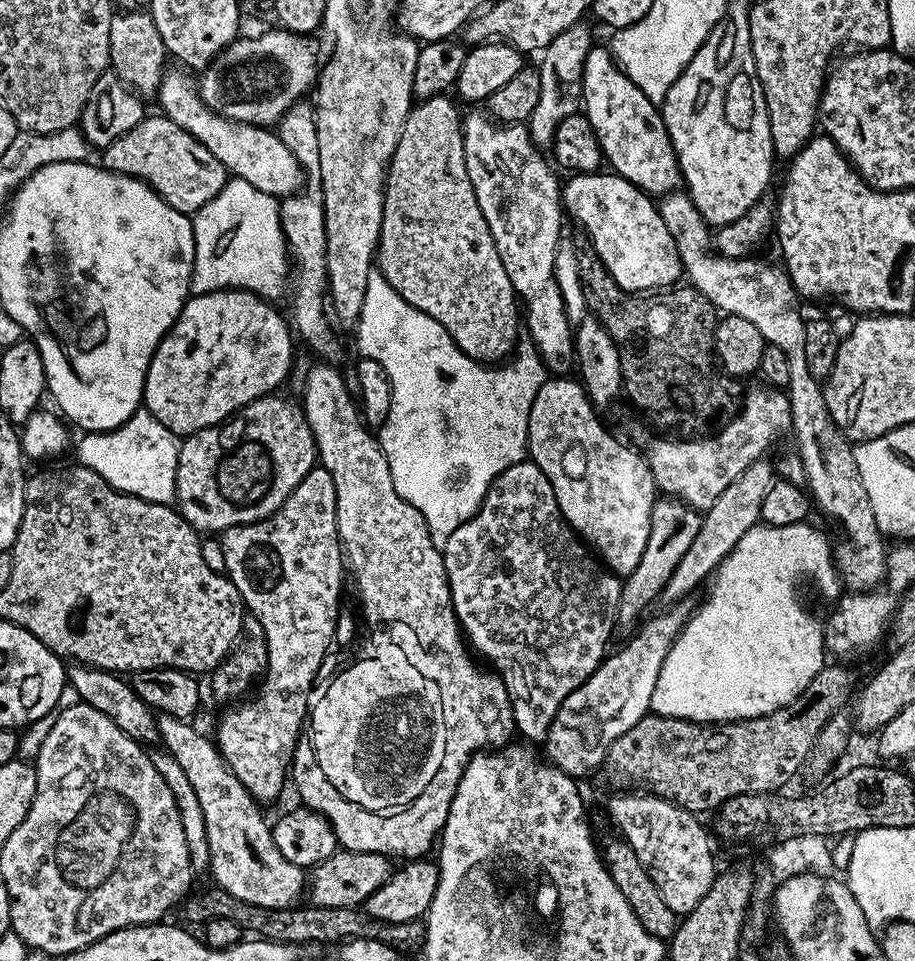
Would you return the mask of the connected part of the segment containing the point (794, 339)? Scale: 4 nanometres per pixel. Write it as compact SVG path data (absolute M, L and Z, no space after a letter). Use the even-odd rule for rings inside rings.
M677 190L674 192L668 193L665 197L663 197L658 204L660 210L660 217L662 218L662 222L666 225L666 230L669 231L670 236L674 238L675 248L679 252L680 264L685 277L687 276L690 278L689 283L691 287L696 288L700 293L706 295L706 298L710 299L710 302L714 307L716 307L719 313L725 315L732 315L742 317L748 322L753 322L754 326L757 327L759 331L761 331L762 336L765 340L765 343L772 344L778 347L778 350L785 352L786 362L789 363L789 375L791 376L790 382L788 383L787 391L789 393L789 400L791 402L790 406L790 414L792 415L792 427L790 429L791 435L796 435L796 452L800 455L800 464L804 467L804 474L808 478L808 484L806 483L807 489L810 491L811 499L814 501L815 507L817 509L820 508L822 511L825 512L826 515L829 516L830 519L833 520L836 524L841 524L844 527L844 541L841 542L839 545L838 543L835 545L834 548L834 563L836 565L836 571L842 581L843 587L845 589L851 590L853 593L858 592L869 592L872 589L879 589L881 585L885 583L885 555L886 555L886 543L885 537L882 535L880 531L880 527L878 526L878 522L874 518L874 510L870 507L870 494L866 490L866 486L862 486L862 474L858 474L858 462L856 461L856 450L853 444L853 441L849 440L847 436L844 435L844 432L840 427L836 425L834 422L834 418L830 418L830 410L826 406L826 400L824 397L816 396L816 398L812 399L809 403L807 400L808 392L807 389L810 387L815 387L815 380L812 379L812 376L806 370L798 370L798 366L803 366L806 362L806 324L807 321L805 317L801 317L795 304L794 298L796 299L796 291L792 285L792 281L788 277L787 271L784 271L781 267L774 267L770 264L766 264L764 262L760 262L758 260L752 260L750 256L745 256L742 258L728 258L724 256L719 256L715 253L710 252L710 254L706 254L706 244L708 248L708 241L711 239L712 230L711 227L705 222L705 220L701 216L701 212L694 206L692 199L689 198L688 194L685 191Z

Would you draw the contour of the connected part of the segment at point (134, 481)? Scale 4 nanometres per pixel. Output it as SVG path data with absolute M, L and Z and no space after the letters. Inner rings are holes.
M141 406L130 419L109 432L81 435L79 463L94 470L119 492L150 502L171 505L176 499L176 471L181 441L154 414Z

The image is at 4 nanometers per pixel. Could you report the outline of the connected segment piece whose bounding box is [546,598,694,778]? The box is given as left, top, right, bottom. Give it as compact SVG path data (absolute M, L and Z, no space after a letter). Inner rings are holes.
M688 598L678 600L669 603L665 612L649 615L643 621L644 626L613 656L612 653L605 655L594 674L584 684L575 685L566 702L562 702L548 731L546 747L547 759L566 775L581 778L595 768L597 771L603 765L608 747L622 738L630 726L649 715L654 686L658 686L658 674L662 674L662 662L666 662L666 654L670 654L672 644L694 611L691 602Z

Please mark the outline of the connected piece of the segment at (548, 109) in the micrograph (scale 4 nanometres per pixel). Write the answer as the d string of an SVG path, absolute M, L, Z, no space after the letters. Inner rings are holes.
M581 22L572 27L567 27L562 34L558 34L550 46L544 48L538 56L538 67L542 78L542 90L538 97L538 106L534 106L534 114L526 121L528 133L536 147L544 150L551 145L554 134L562 122L562 118L577 115L581 107L583 94L583 66L586 56L594 46L592 34L587 23Z

